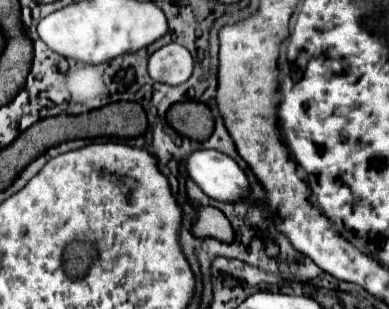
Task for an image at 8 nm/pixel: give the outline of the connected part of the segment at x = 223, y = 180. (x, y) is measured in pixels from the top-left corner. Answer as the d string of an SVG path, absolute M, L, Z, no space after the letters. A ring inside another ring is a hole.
M215 149L193 151L185 161L185 169L211 199L237 201L247 191L243 169L231 157Z

